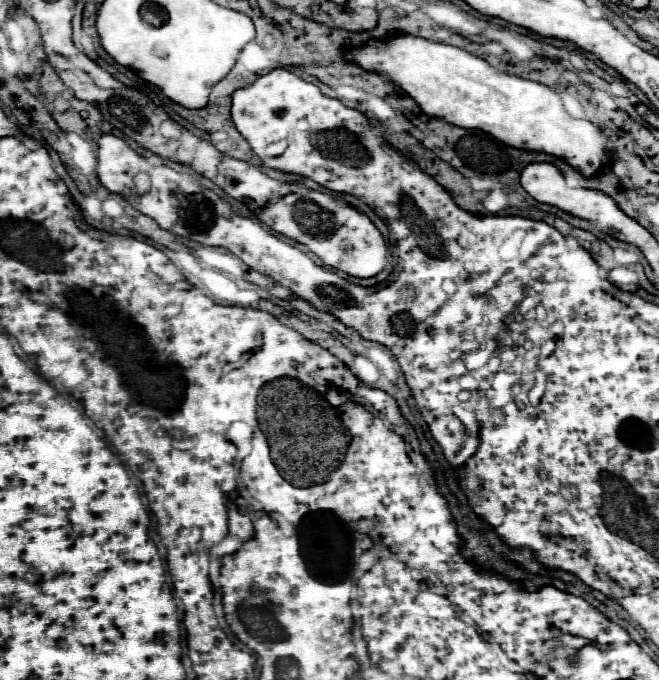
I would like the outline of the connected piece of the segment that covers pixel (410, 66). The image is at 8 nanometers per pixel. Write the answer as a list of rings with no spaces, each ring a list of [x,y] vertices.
[[[397,34],[387,42],[371,40],[361,48],[351,48],[345,52],[345,58],[369,72],[387,76],[399,84],[425,114],[443,118],[453,126],[483,130],[509,146],[565,158],[585,176],[597,174],[603,164],[613,164],[603,130],[589,120],[571,118],[557,92],[539,82],[497,74],[483,58],[457,46]]]

